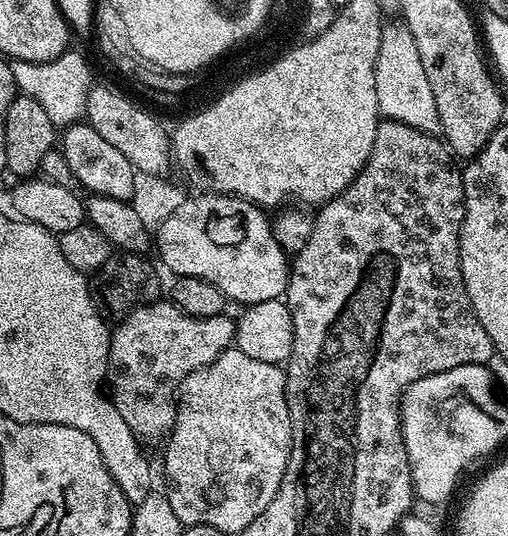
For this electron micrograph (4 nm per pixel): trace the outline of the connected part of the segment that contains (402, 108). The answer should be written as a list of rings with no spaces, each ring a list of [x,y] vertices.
[[[387,25],[384,36],[380,39],[379,56],[375,68],[375,93],[378,95],[378,106],[385,119],[400,121],[404,125],[414,126],[428,135],[439,135],[440,119],[434,92],[430,87],[426,70],[418,55],[418,46],[405,25]]]

